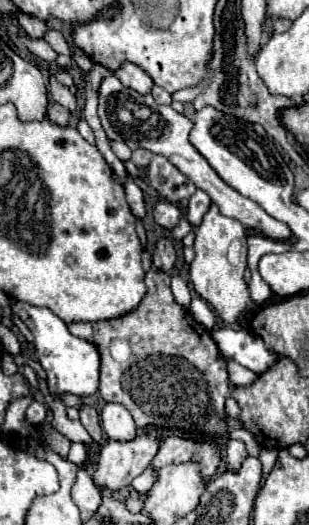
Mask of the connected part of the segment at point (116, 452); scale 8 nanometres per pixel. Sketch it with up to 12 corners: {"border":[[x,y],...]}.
{"border":[[140,431],[106,441],[94,483],[128,487],[152,463],[160,439]]}

